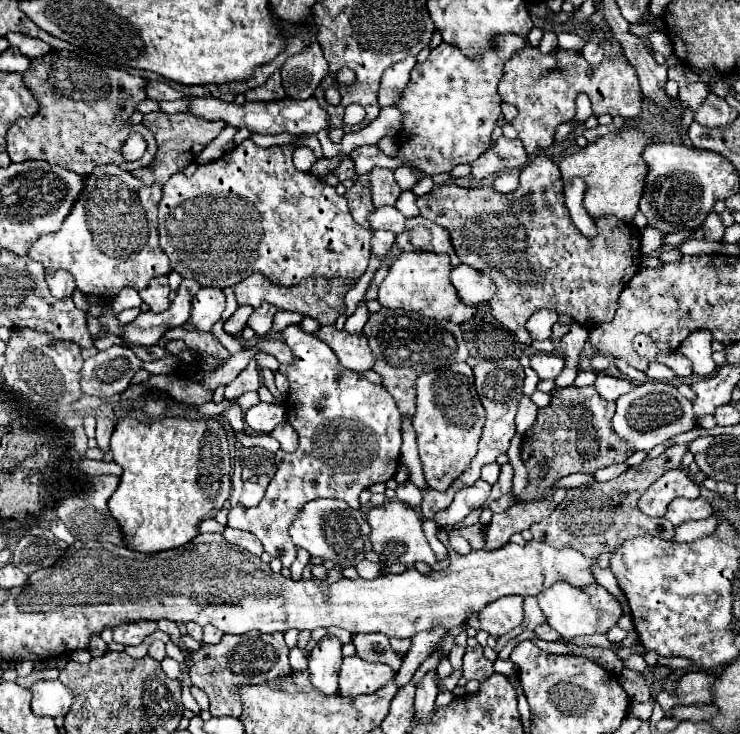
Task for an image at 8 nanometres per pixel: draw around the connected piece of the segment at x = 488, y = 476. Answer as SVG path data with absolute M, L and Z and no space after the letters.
M496 462L482 468L482 480L488 484L494 484L498 480L498 474L500 474L500 464L496 464Z

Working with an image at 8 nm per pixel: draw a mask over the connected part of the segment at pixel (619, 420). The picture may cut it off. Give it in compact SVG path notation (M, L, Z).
M648 380L640 386L634 386L628 394L620 396L616 400L618 408L612 418L612 428L620 436L620 440L628 442L632 450L644 450L670 440L678 432L688 432L694 428L694 412L692 402L680 396L674 384L660 382L660 380Z

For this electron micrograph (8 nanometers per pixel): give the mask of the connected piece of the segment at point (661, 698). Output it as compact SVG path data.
M696 670L688 672L680 678L678 690L676 692L660 692L656 694L656 700L664 708L664 714L670 716L672 706L676 704L690 704L690 706L700 706L700 704L710 704L712 702L712 686L718 676Z

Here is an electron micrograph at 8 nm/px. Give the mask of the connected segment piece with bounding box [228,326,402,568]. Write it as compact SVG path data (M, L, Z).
M288 326L282 334L294 354L292 364L280 366L280 372L290 382L284 406L288 422L280 422L272 430L272 436L284 452L276 452L278 470L268 484L264 500L254 508L230 508L228 526L254 534L262 542L264 552L290 568L298 546L292 542L288 526L306 502L312 498L340 498L358 508L362 490L376 482L386 482L396 474L400 466L402 414L384 386L372 384L354 370L340 366L326 342L304 332L300 326Z

